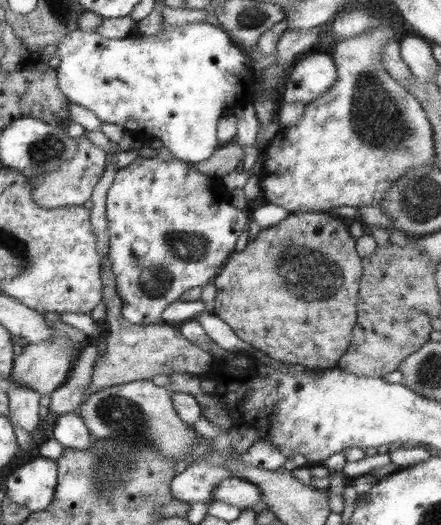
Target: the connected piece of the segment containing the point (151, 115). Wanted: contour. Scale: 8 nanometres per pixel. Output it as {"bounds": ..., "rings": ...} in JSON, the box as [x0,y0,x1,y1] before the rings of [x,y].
{"bounds":[56,20,258,163],"rings":[[[166,20],[162,21],[163,32],[160,36],[147,36],[139,31],[130,34],[121,39],[106,38],[99,33],[82,32],[80,29],[70,31],[64,35],[58,44],[58,53],[60,57],[60,67],[56,68],[58,88],[62,94],[66,96],[69,103],[76,102],[80,106],[84,106],[86,110],[94,112],[102,122],[114,124],[124,127],[128,132],[136,134],[140,140],[156,139],[162,142],[162,146],[166,147],[178,160],[183,160],[187,163],[204,162],[208,160],[214,151],[219,147],[217,139],[218,121],[228,114],[233,114],[233,111],[240,105],[251,102],[254,96],[254,88],[257,81],[256,75],[258,69],[253,69],[252,59],[250,55],[242,51],[232,39],[230,35],[224,31],[222,27],[212,25],[205,21],[198,23],[187,23],[180,26],[169,24]]]}

